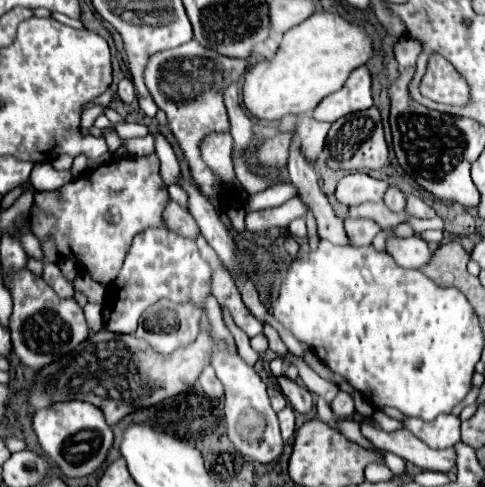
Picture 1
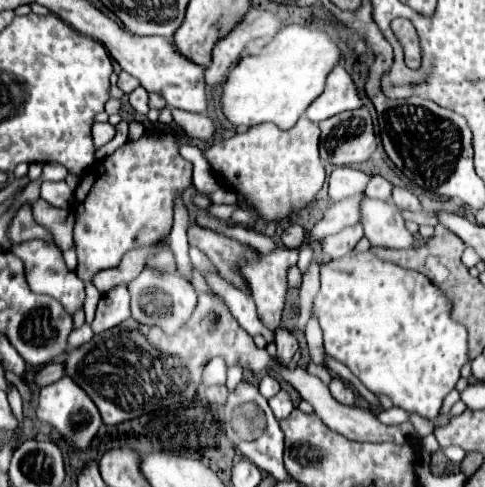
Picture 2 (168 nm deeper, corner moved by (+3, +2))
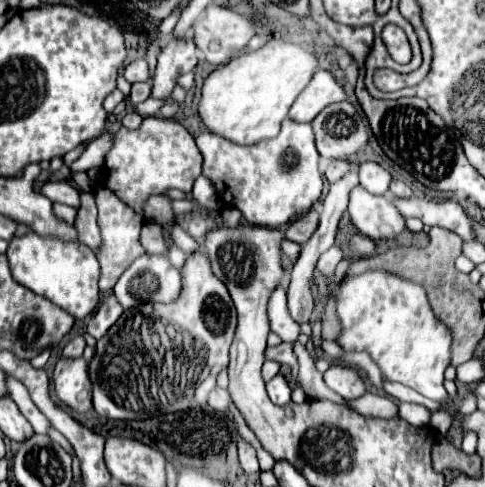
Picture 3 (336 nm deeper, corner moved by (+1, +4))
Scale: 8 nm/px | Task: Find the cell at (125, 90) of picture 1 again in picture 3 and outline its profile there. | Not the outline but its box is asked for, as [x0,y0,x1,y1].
[123,58,149,82]

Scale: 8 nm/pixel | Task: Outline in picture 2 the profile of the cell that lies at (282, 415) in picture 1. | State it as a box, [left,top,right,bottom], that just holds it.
[269,390,293,420]

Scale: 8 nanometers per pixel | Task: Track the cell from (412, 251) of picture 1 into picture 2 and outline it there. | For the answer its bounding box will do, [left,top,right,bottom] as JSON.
[359,196,413,250]

